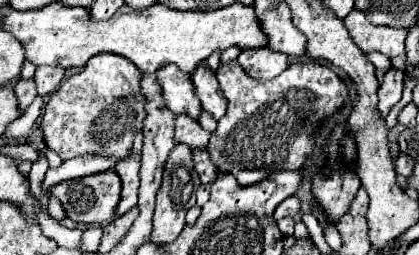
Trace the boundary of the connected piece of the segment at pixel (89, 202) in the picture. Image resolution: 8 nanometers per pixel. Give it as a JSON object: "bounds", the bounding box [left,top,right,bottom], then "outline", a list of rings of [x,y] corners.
{"bounds":[51,170,121,224],"outline":[[[107,170],[101,174],[61,182],[51,188],[51,194],[59,198],[63,208],[69,212],[71,220],[83,222],[83,224],[101,224],[101,222],[109,222],[115,218],[115,210],[121,200],[121,180],[115,170]]]}

